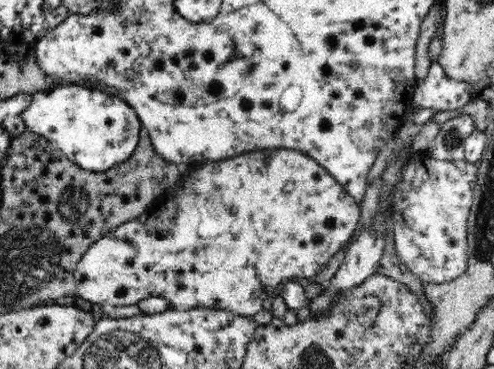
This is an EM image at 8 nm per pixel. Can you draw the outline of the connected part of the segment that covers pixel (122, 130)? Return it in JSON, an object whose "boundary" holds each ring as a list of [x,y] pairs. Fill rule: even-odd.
{"boundary":[[[57,85],[34,93],[21,119],[27,130],[47,138],[71,163],[90,173],[103,173],[129,160],[136,151],[142,128],[137,112],[121,97],[79,85]]]}

